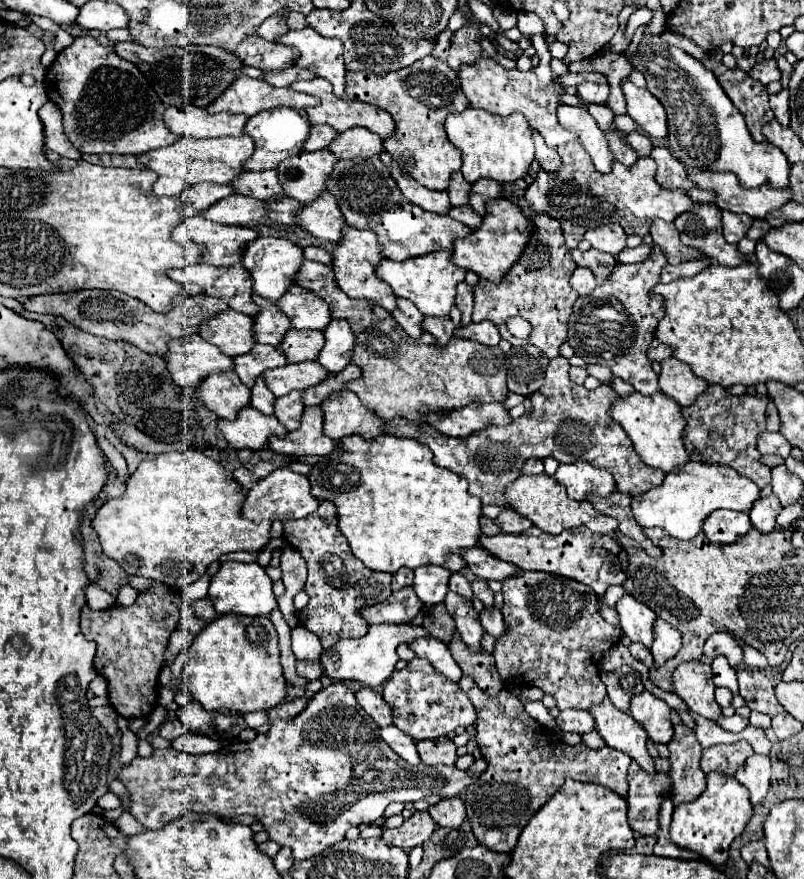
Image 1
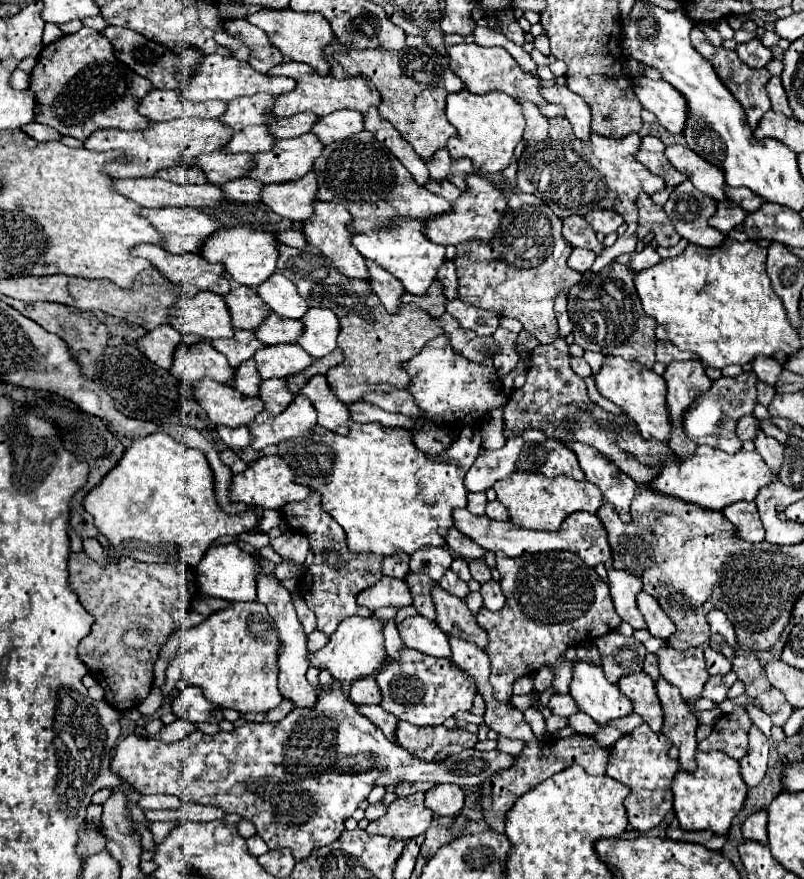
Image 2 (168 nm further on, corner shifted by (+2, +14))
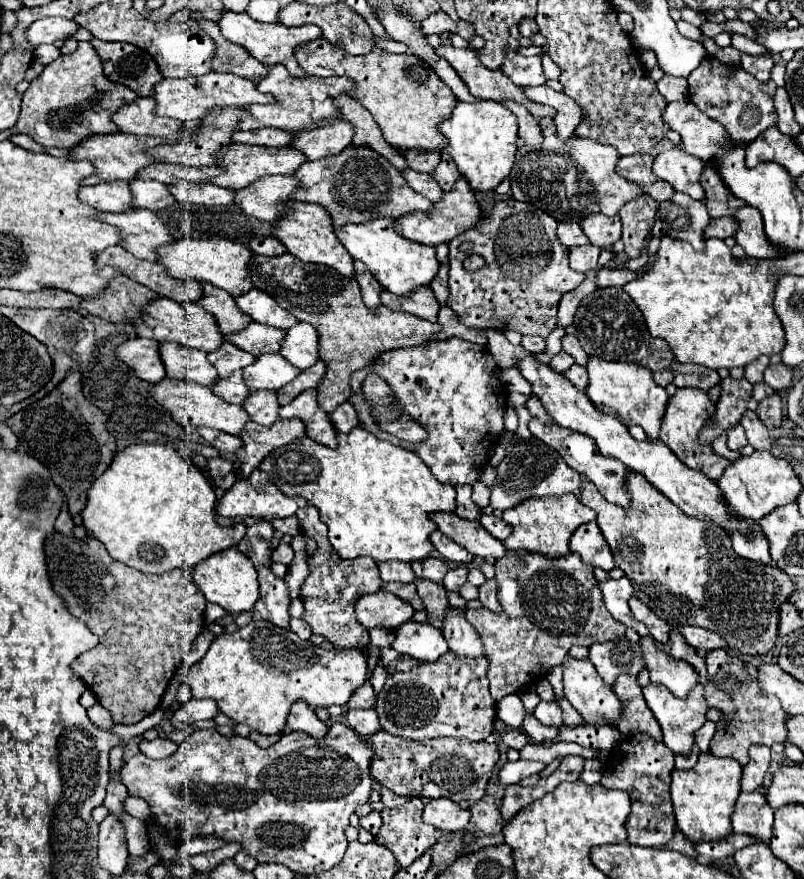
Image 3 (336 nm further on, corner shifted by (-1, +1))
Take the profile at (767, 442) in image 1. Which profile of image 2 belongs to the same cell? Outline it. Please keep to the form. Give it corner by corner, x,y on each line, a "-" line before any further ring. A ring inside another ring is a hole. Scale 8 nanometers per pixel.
753,415
741,417
741,421
737,421
737,435
741,441
753,441
753,437
757,437
759,431
761,431
761,425

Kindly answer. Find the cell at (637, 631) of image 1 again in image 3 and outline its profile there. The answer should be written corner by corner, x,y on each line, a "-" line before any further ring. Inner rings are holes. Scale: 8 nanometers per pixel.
620,578
620,580
606,580
606,582
598,582
602,596
604,596
604,604
608,608
608,612
620,620
622,624
626,624
628,628
634,628
640,636
648,634
648,628
638,622
630,608
628,608
628,600
632,598
632,584
628,582
628,578

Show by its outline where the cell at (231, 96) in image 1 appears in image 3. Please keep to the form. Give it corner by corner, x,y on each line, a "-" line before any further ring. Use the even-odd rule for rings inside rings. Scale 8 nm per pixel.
208,72
204,76
196,78
164,78
158,82
154,92
154,114
158,116
168,116
168,118
178,118
182,122
198,120
204,114
208,114
210,108
214,106
246,106
246,104
266,104
266,102
276,102
272,94
262,94
256,90
256,84
252,80
240,78
236,74
228,72

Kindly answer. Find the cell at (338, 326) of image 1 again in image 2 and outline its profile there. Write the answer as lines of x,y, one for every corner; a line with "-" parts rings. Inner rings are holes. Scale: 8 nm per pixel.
313,307
307,311
307,315
301,321
305,323
305,331
297,343
311,357
321,359
329,355
333,349
337,349
337,337
339,337
341,323
331,309

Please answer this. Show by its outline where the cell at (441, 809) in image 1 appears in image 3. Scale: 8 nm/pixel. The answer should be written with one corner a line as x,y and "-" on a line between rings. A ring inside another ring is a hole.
438,798
438,800
430,800
426,804
426,808
422,812
422,820
426,824
436,826
438,830
456,832
468,824
470,812
460,808
456,802
448,800
448,798

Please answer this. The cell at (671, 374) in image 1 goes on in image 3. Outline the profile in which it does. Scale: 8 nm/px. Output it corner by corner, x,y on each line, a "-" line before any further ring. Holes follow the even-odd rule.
680,388
672,398
666,408
664,420
662,420
662,432
660,440
672,448
672,452
692,470
704,472
710,480
720,478
724,472
724,466
728,466
728,458
720,456
714,452
712,446
700,446
700,430
708,424
708,418
712,418
712,410
716,410
716,404
708,398
704,390
694,390
694,388

